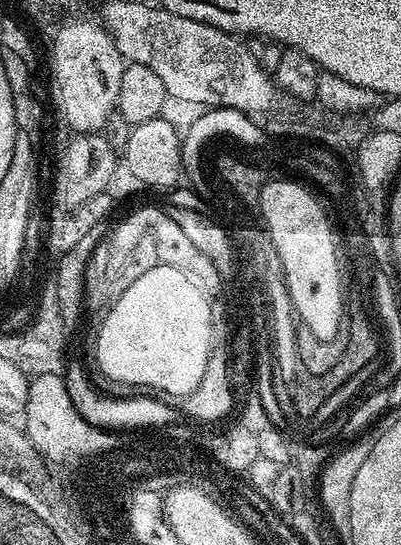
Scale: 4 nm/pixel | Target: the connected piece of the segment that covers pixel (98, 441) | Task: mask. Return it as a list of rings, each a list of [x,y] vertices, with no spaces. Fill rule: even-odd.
[[[63,374],[35,376],[27,384],[26,390],[32,395],[31,411],[28,413],[31,416],[32,437],[39,444],[40,450],[48,451],[52,459],[64,459],[64,455],[88,455],[88,451],[100,451],[100,447],[108,447],[108,437],[112,431],[96,427],[79,415],[78,409],[74,407],[74,402],[70,399]]]

